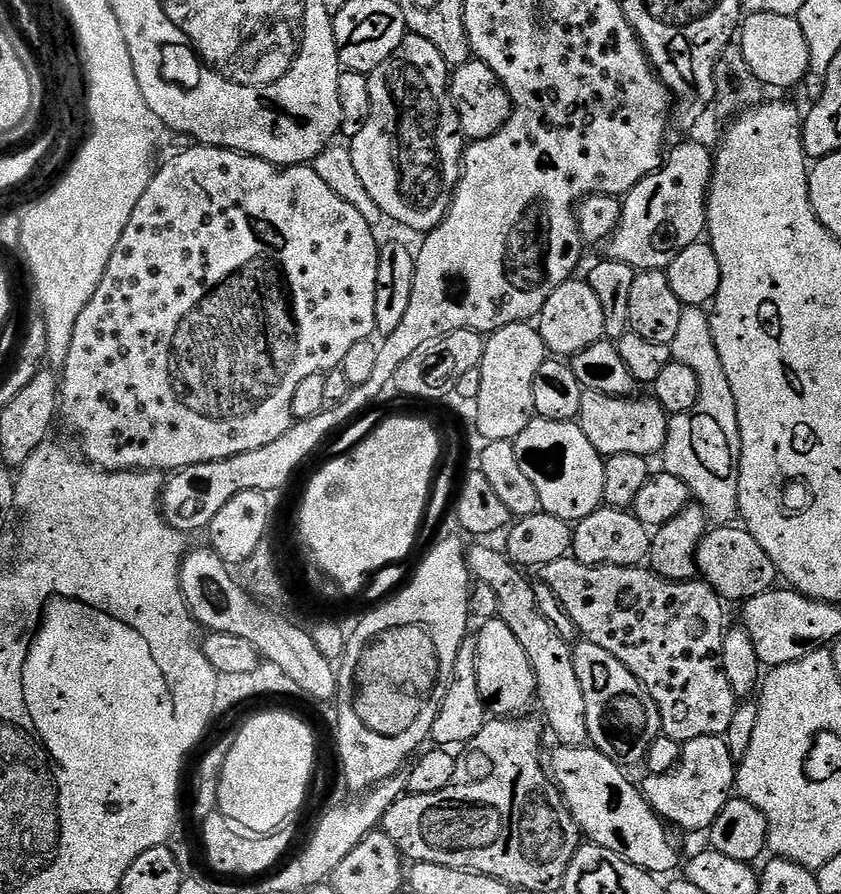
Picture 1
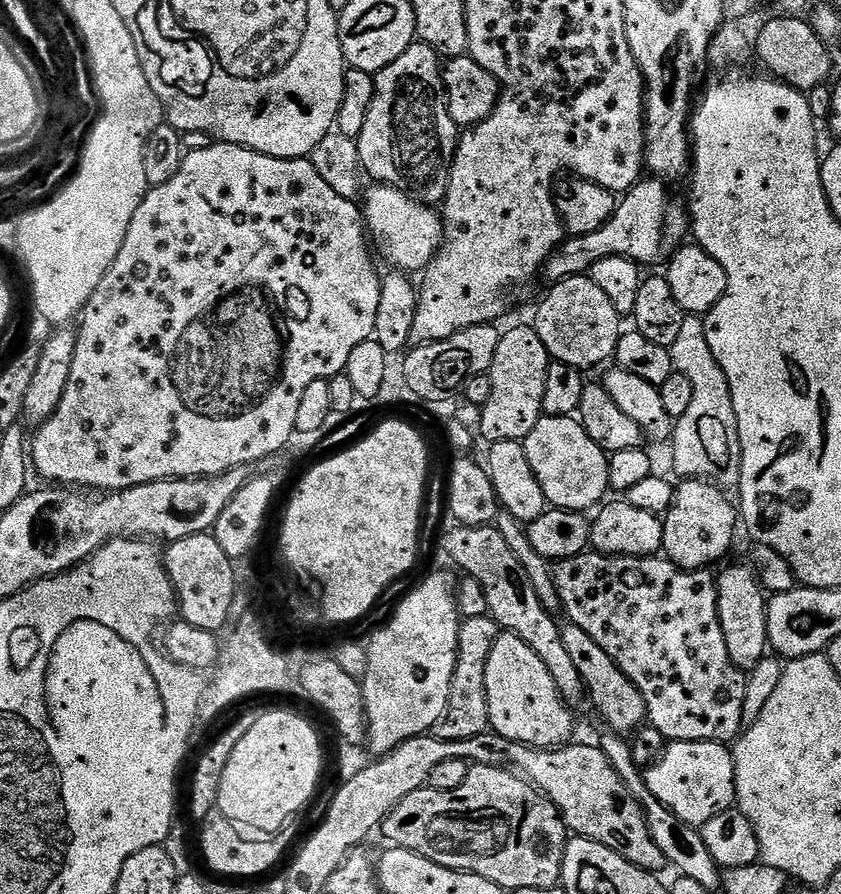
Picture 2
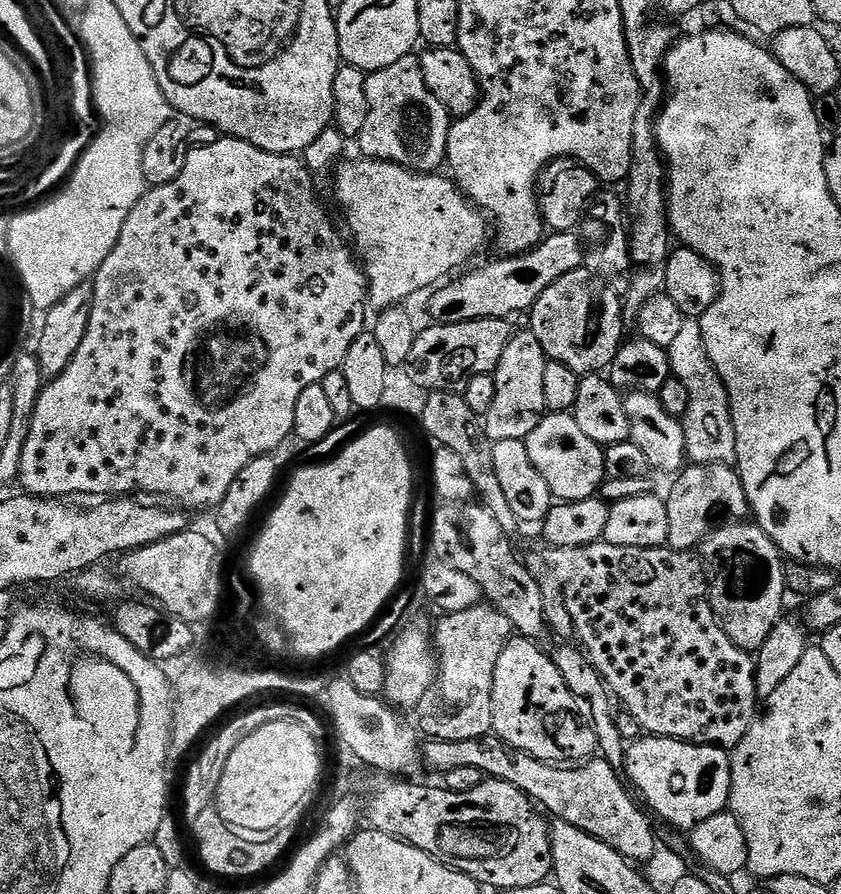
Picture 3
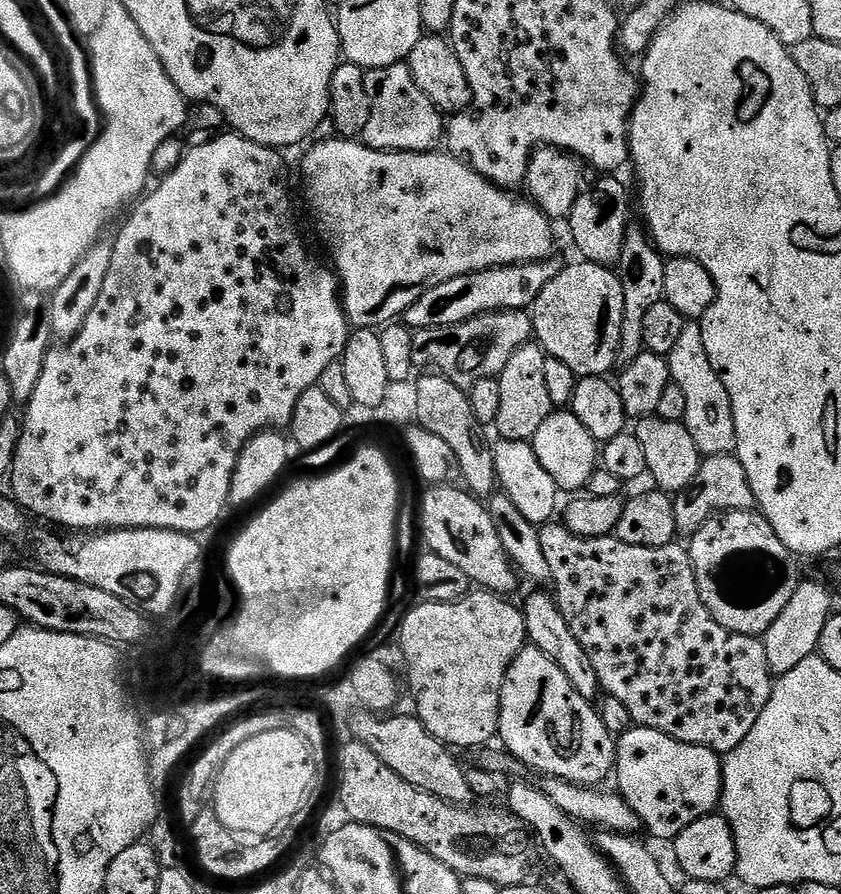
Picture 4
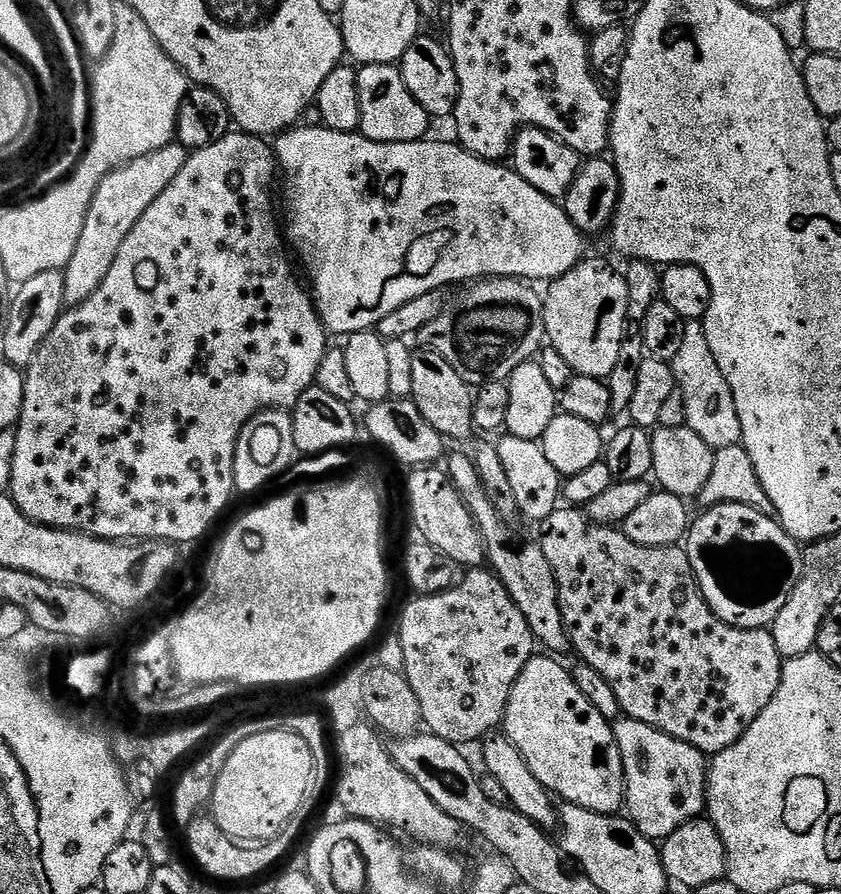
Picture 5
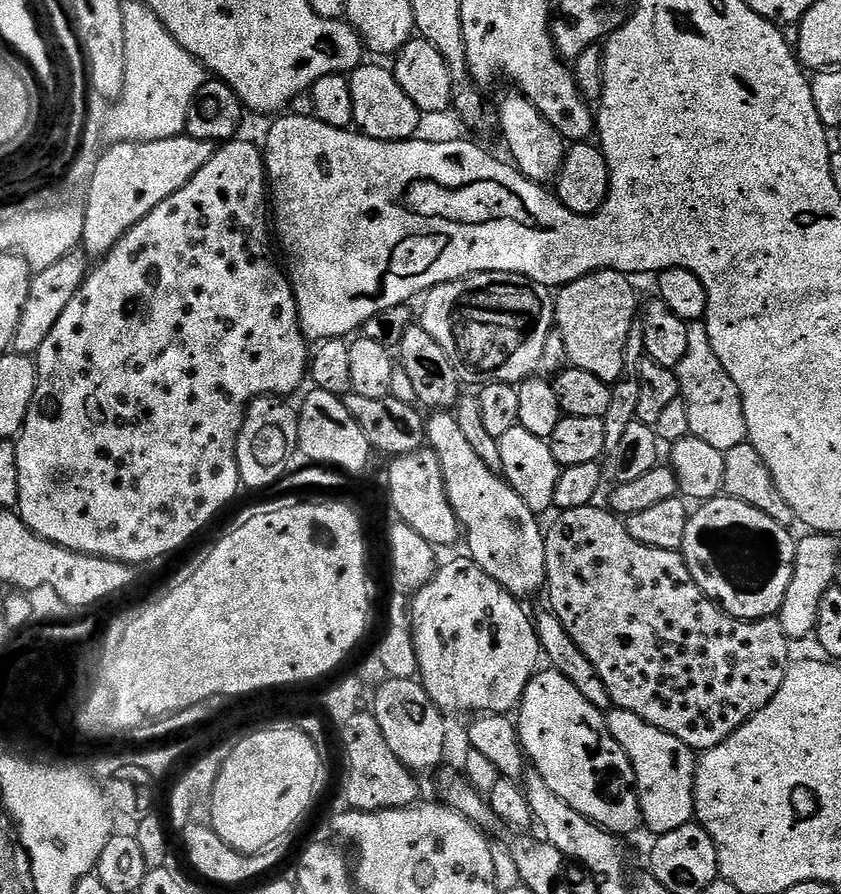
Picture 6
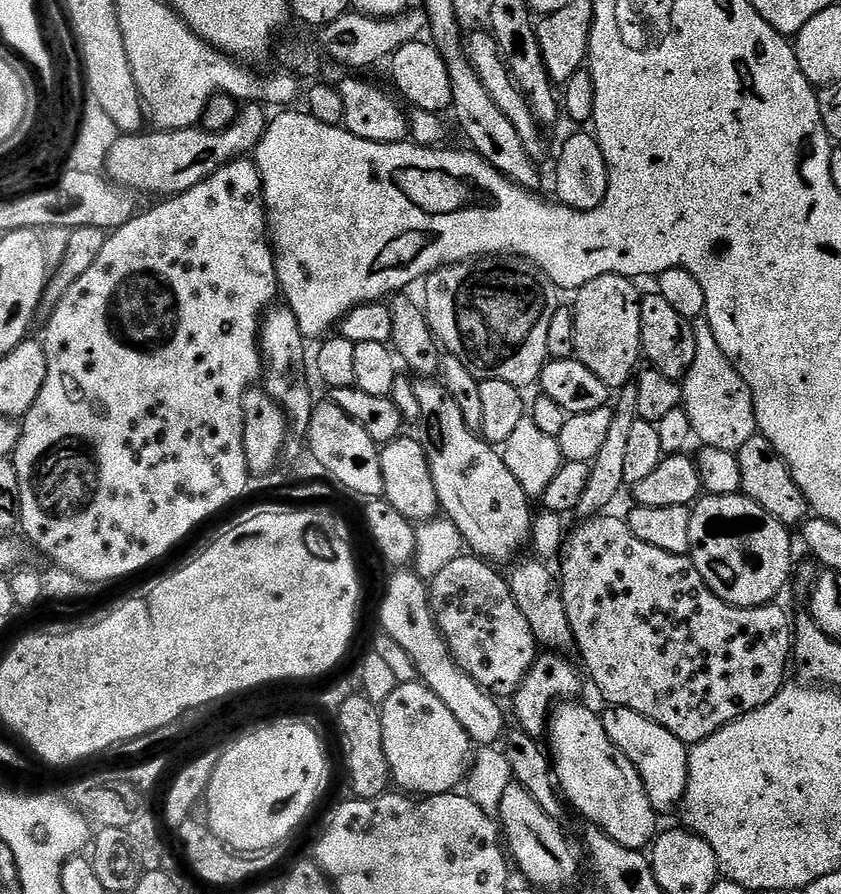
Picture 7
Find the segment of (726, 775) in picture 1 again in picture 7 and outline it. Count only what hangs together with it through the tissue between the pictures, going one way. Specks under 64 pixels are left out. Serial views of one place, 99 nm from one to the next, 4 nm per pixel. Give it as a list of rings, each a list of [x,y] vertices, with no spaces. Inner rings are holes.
[[[611,706],[603,710],[604,729],[610,742],[614,742],[614,746],[618,746],[618,750],[622,750],[622,754],[626,754],[630,762],[634,762],[642,778],[642,786],[646,786],[646,798],[650,798],[654,810],[658,814],[664,814],[671,808],[679,809],[680,803],[684,801],[684,795],[688,792],[689,745],[674,738],[674,734],[658,726],[658,722],[650,722],[650,718],[642,714],[634,714],[634,710]]]

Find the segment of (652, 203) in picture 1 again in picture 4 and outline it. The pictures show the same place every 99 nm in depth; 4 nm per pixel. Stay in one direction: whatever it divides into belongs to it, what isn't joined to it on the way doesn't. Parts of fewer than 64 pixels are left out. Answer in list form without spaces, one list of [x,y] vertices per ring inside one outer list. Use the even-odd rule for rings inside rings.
[[[556,258],[546,260],[535,260],[529,264],[507,264],[497,268],[487,268],[481,272],[462,274],[458,278],[450,278],[450,282],[442,282],[433,288],[426,288],[421,292],[420,297],[405,310],[402,317],[403,323],[413,330],[422,328],[445,328],[451,324],[461,324],[475,316],[483,316],[486,312],[523,312],[531,309],[532,303],[542,294],[551,280],[560,272],[561,261]]]

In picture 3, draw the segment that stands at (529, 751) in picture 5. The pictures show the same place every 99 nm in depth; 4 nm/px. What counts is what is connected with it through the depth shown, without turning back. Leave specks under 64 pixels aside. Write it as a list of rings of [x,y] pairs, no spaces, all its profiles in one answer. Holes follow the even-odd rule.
[[[513,638],[505,643],[502,658],[498,658],[498,666],[494,666],[491,731],[527,756],[550,764],[564,766],[569,762],[587,761],[597,751],[592,725],[582,715],[580,701],[570,694],[570,686],[562,682],[562,674],[558,674],[558,666],[554,666],[551,655],[543,652],[540,646],[527,638]]]

